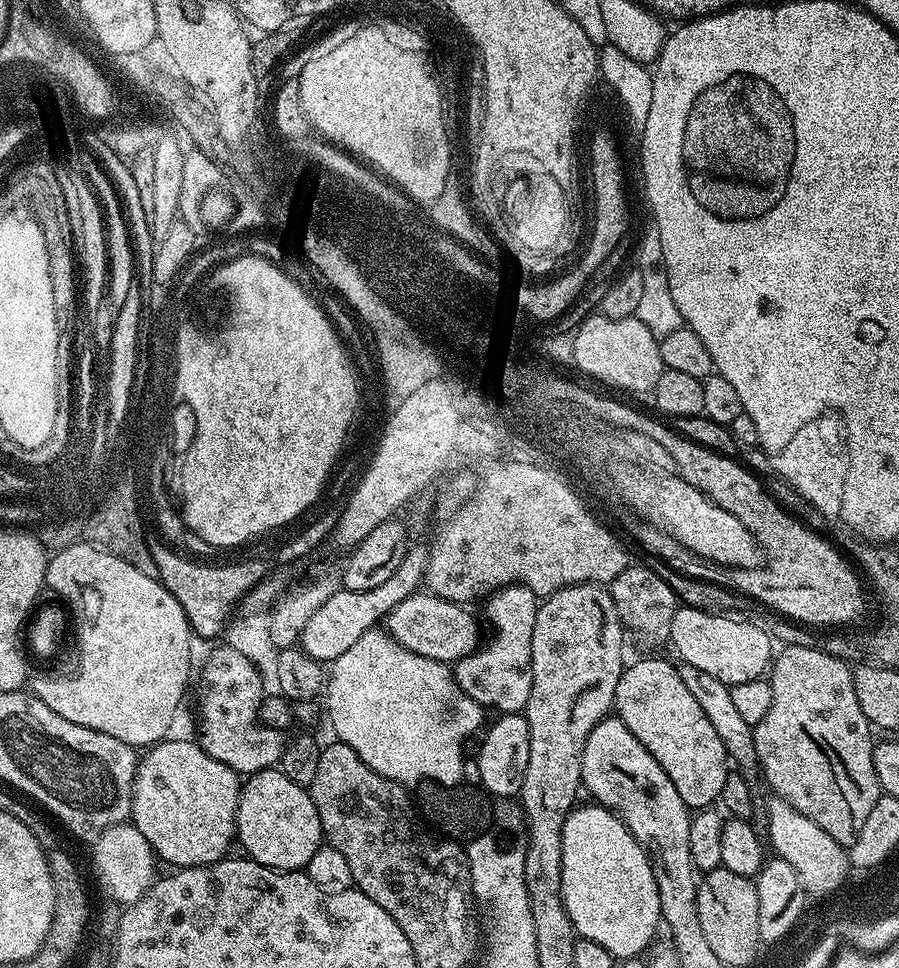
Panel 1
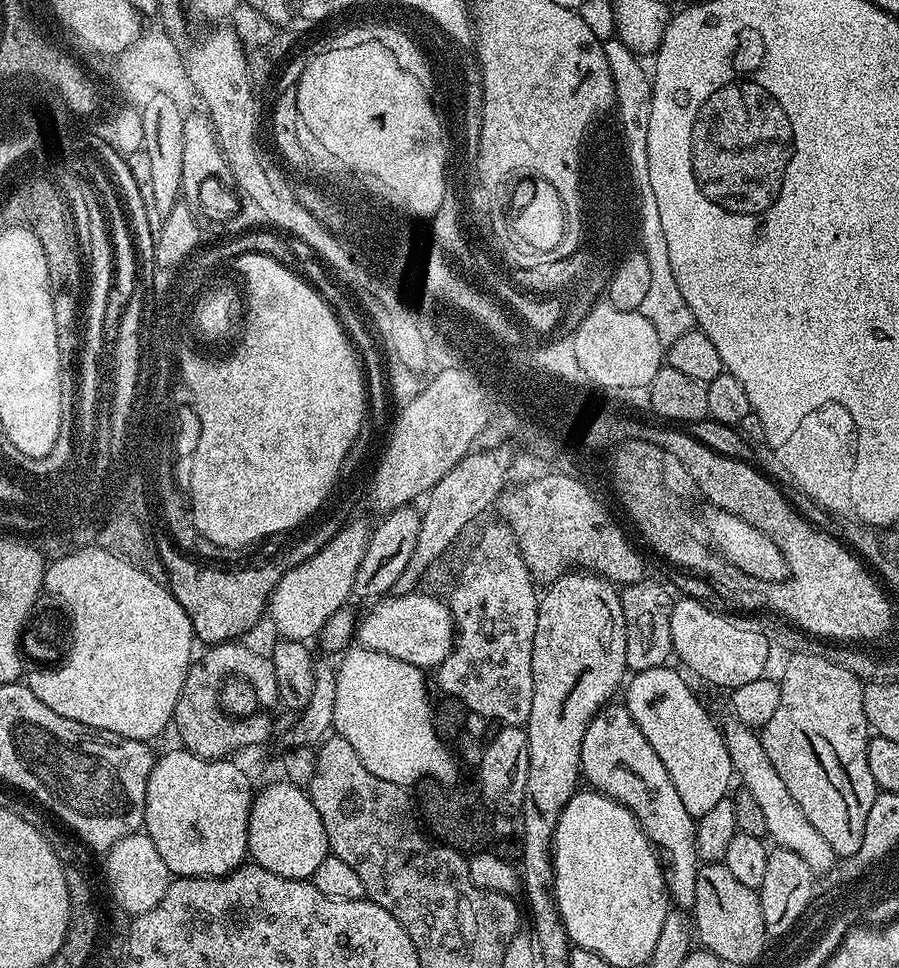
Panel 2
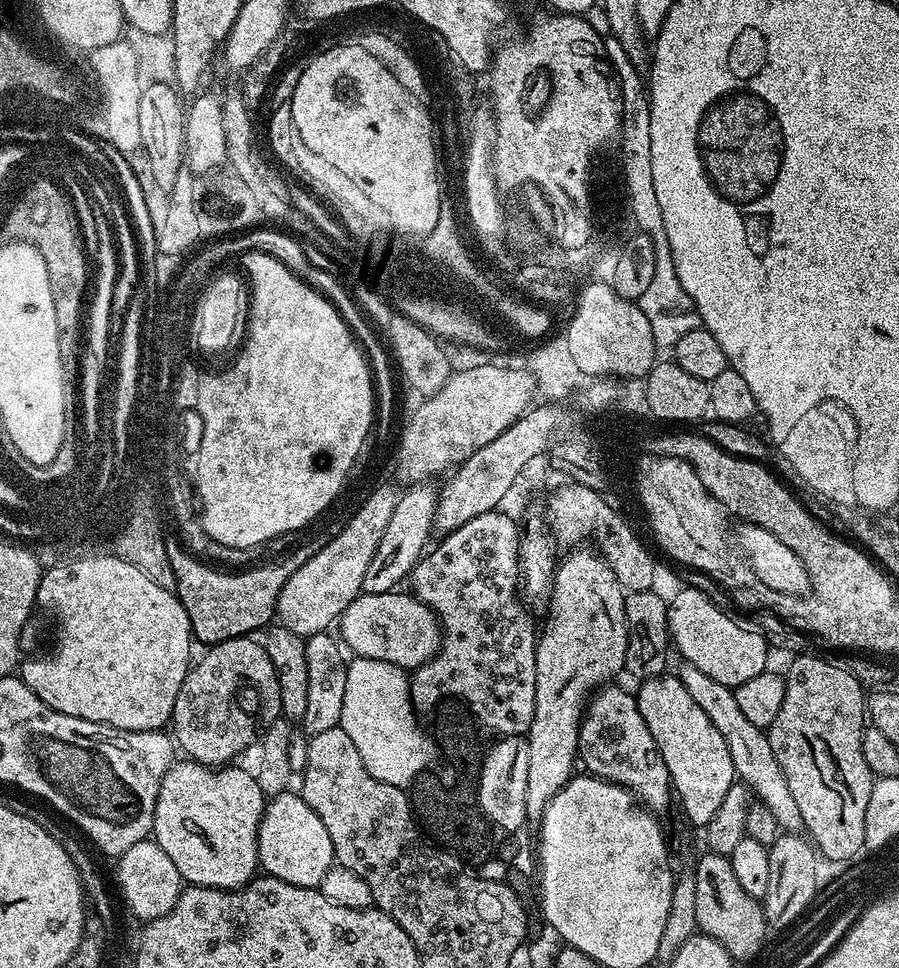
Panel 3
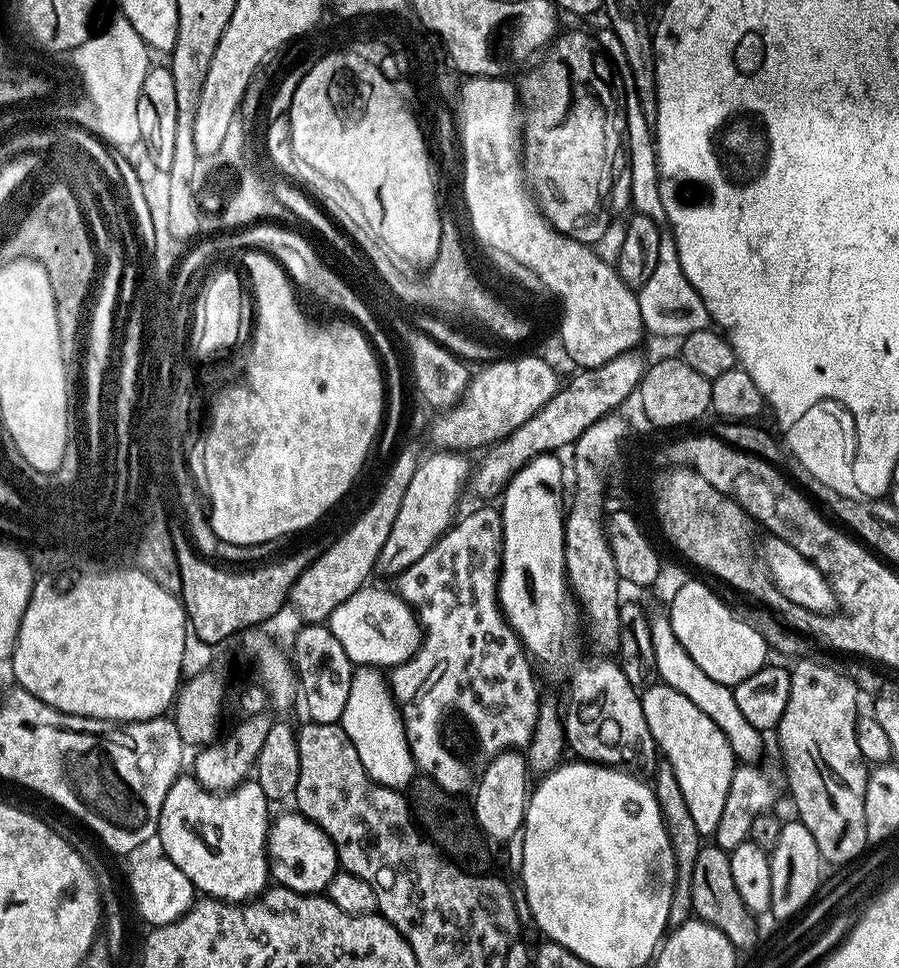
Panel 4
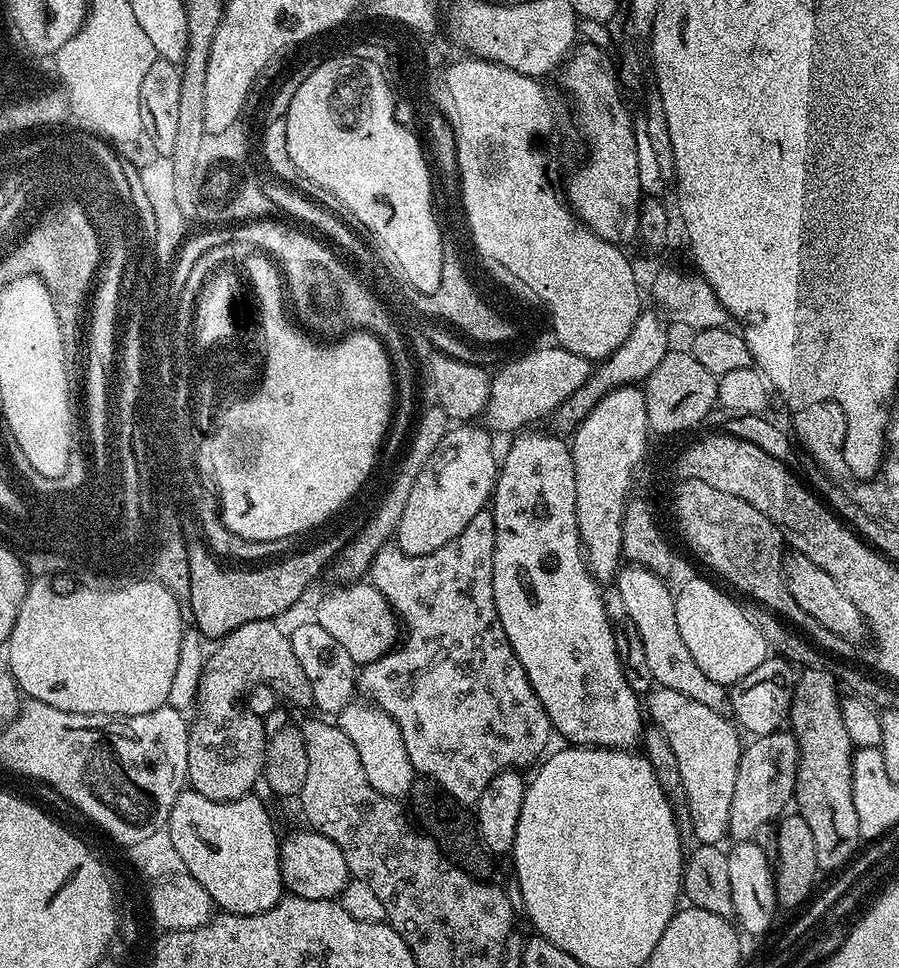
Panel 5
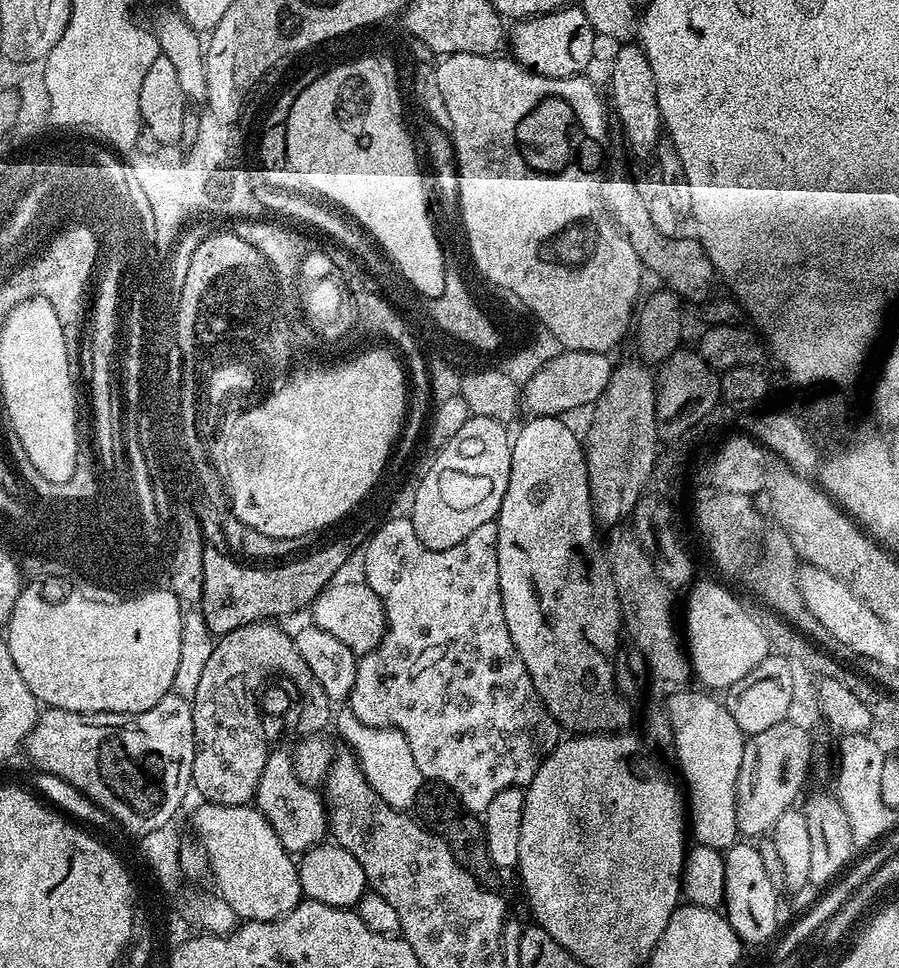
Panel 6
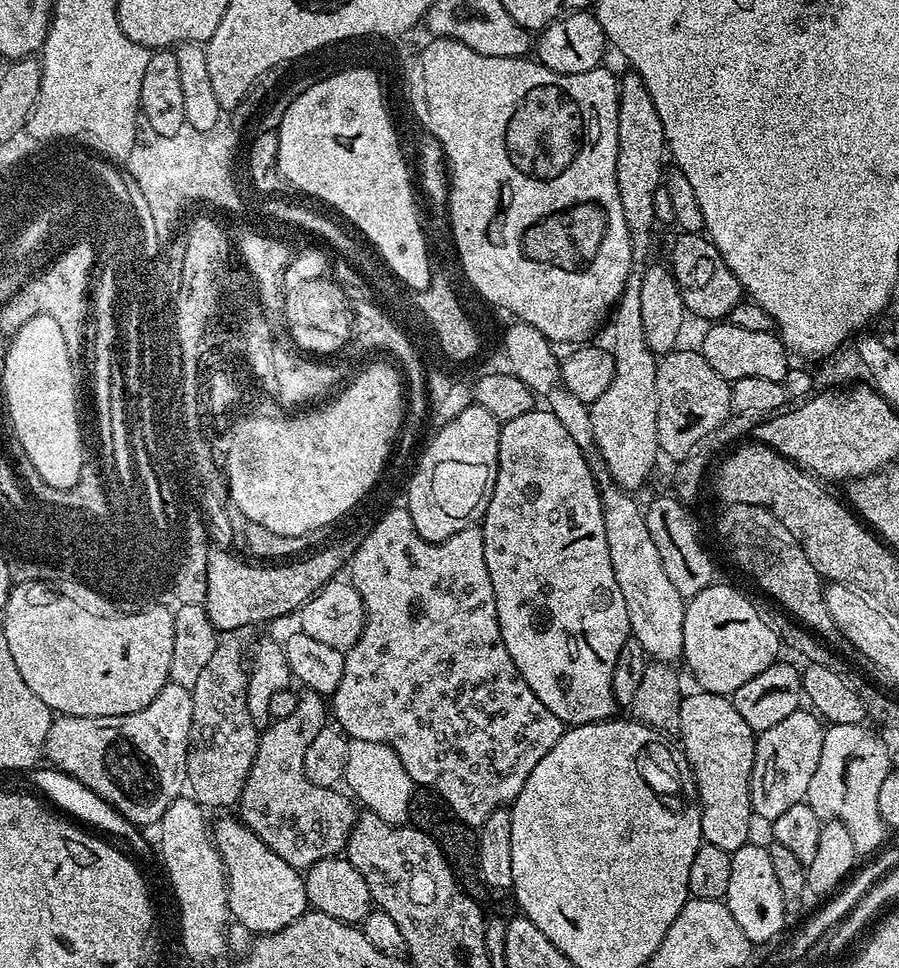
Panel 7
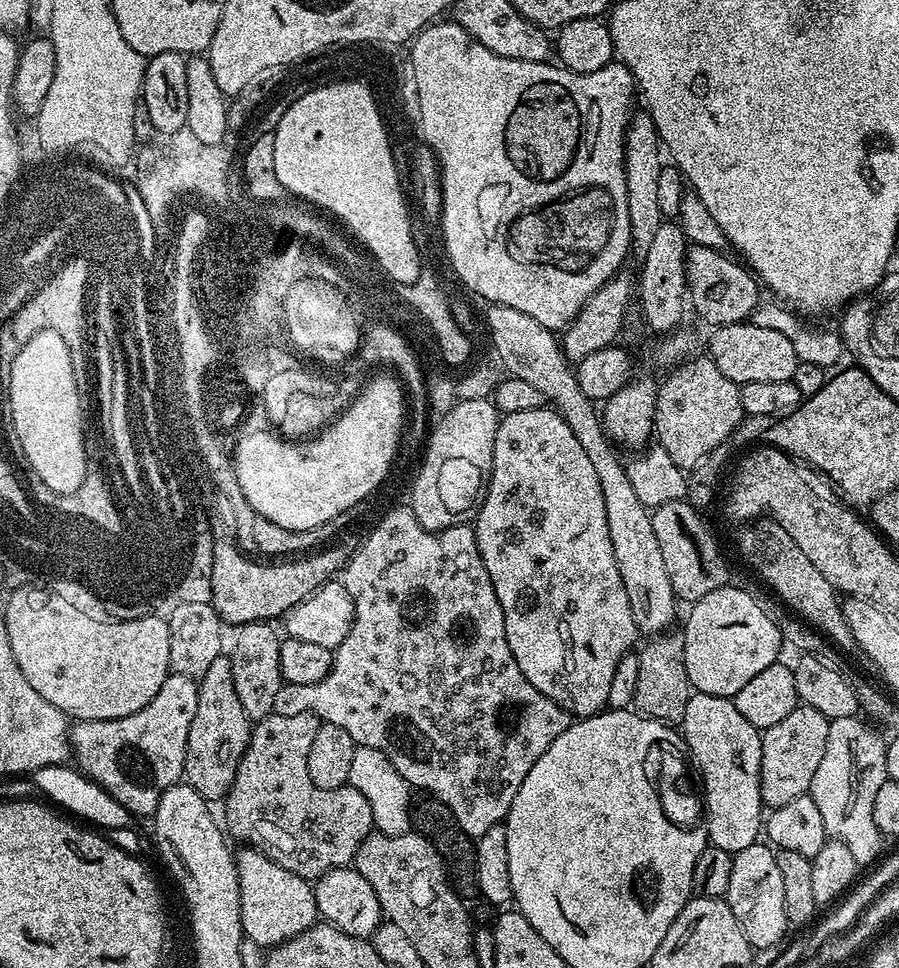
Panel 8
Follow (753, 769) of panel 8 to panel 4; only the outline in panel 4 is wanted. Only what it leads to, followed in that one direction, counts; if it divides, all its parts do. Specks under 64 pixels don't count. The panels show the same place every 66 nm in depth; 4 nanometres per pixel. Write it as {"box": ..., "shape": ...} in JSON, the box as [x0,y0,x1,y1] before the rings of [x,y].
{"box":[640,682,738,838],"shape":[[[659,682],[640,692],[642,714],[646,714],[646,726],[654,738],[659,755],[674,770],[678,786],[686,798],[686,807],[698,826],[701,838],[715,837],[722,810],[726,807],[726,794],[730,794],[730,778],[738,761],[726,734],[714,726],[710,714],[702,714],[686,694],[678,694],[670,686]]]}

